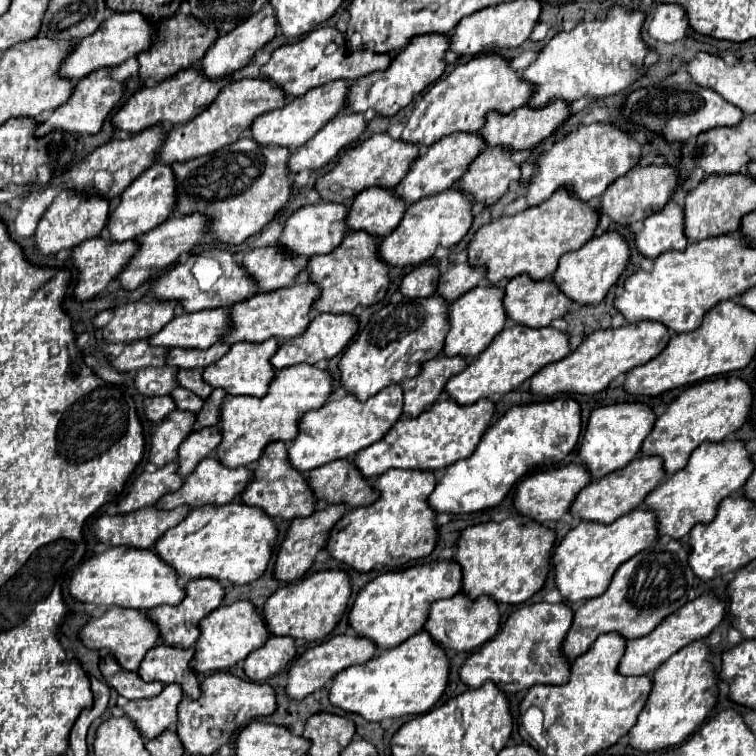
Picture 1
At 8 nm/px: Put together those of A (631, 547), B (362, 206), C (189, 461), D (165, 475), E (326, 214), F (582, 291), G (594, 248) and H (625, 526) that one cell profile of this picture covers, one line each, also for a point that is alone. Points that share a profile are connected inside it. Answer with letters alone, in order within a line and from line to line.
A H
B
C
D
E
F G

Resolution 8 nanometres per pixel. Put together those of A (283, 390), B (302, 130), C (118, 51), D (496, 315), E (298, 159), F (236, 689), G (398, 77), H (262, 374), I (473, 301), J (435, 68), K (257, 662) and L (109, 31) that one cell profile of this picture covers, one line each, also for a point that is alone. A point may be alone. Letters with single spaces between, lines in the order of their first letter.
A
B
C L
D I
E
F
G J
H
K

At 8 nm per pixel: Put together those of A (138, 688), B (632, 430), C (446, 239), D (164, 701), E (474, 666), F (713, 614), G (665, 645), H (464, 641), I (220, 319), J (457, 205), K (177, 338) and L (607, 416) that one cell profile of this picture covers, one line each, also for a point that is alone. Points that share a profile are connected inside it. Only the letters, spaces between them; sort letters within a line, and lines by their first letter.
A
B L
C J
D
E
F G
H
I K

